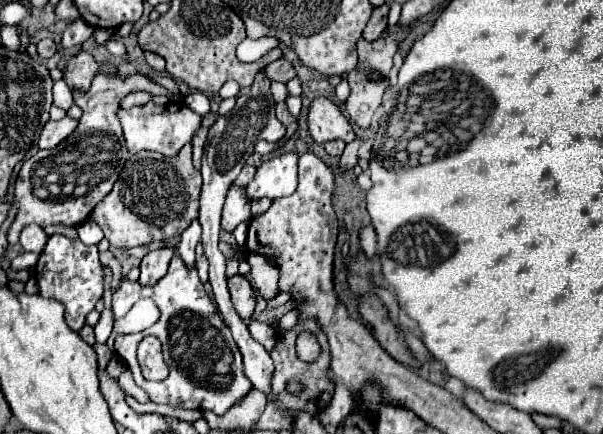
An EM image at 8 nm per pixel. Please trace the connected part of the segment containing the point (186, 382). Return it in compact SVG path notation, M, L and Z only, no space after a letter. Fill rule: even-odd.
M174 256L168 274L152 286L142 286L140 282L130 282L128 278L122 278L120 286L112 294L114 320L126 316L128 310L142 298L150 298L156 302L156 306L160 308L160 320L138 334L118 334L114 340L114 348L116 354L124 360L124 364L132 370L136 384L146 390L150 402L224 414L252 390L250 380L246 380L242 356L238 346L234 344L230 328L218 314L216 304L208 298L202 282L198 280L196 268L188 268L186 262L180 260L180 256ZM150 334L162 342L164 362L170 368L168 378L162 382L148 382L142 376L136 358L138 344L144 336Z

